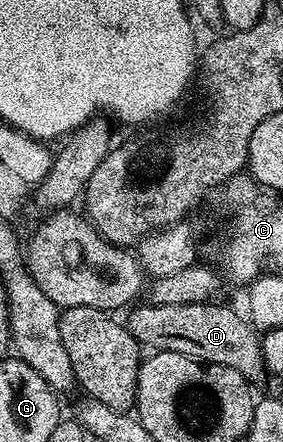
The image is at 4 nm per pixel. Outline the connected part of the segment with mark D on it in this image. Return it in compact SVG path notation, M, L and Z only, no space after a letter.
M220 302L186 306L149 303L147 307L133 307L132 317L126 320L126 327L137 344L149 344L149 349L158 352L177 352L202 364L230 366L230 370L238 370L238 374L250 382L266 376L260 349L261 337L241 313L240 317L234 309L223 308Z

